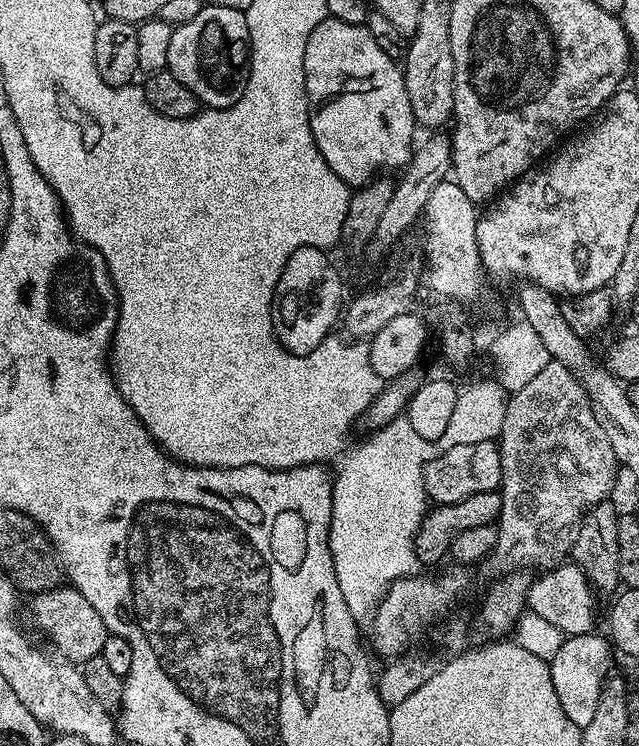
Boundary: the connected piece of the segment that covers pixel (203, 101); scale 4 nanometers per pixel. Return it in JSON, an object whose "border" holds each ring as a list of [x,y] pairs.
{"border":[[[211,2],[205,3],[201,11],[195,15],[190,22],[185,24],[177,24],[172,29],[172,37],[170,38],[170,58],[168,59],[167,71],[174,74],[174,78],[178,78],[178,82],[182,82],[182,86],[186,86],[186,90],[190,90],[196,95],[197,101],[205,109],[215,110],[217,108],[229,108],[234,106],[234,102],[238,102],[238,98],[242,98],[242,94],[246,90],[246,82],[248,81],[248,69],[250,67],[250,37],[248,35],[248,23],[244,17],[244,12],[238,10],[230,10],[230,6],[214,6]]]}

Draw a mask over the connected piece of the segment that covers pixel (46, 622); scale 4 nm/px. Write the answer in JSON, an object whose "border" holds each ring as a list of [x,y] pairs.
{"border":[[[57,586],[45,592],[35,593],[32,600],[32,620],[52,639],[51,647],[65,661],[83,666],[90,658],[100,654],[106,638],[110,634],[102,622],[98,610],[82,598],[82,594],[71,586]]]}

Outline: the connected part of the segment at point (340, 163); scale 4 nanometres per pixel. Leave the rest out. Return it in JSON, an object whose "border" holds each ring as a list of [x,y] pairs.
{"border":[[[333,18],[318,22],[306,42],[304,81],[314,142],[338,178],[350,186],[363,186],[379,173],[376,172],[379,168],[400,170],[405,167],[414,151],[412,135],[418,132],[418,125],[410,110],[404,73],[394,57],[386,54],[386,50],[374,42],[374,34],[370,34],[364,24],[351,24]]]}

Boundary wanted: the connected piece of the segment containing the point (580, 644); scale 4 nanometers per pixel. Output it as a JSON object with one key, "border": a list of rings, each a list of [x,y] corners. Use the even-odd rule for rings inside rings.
{"border":[[[591,631],[565,638],[558,654],[554,654],[548,665],[554,694],[558,694],[558,702],[566,718],[570,718],[570,722],[574,722],[574,726],[581,730],[590,726],[590,721],[594,718],[594,709],[598,706],[598,698],[613,671],[614,649],[603,635],[602,637],[596,635],[595,631]]]}

